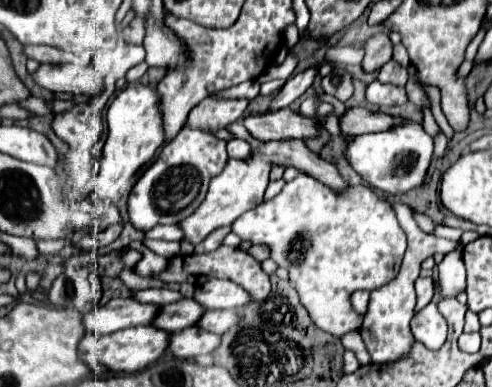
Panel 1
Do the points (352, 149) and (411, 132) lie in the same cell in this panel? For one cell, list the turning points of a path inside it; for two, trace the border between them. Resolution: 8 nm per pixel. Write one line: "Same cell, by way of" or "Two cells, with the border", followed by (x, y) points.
Same cell, by way of (401, 136)

